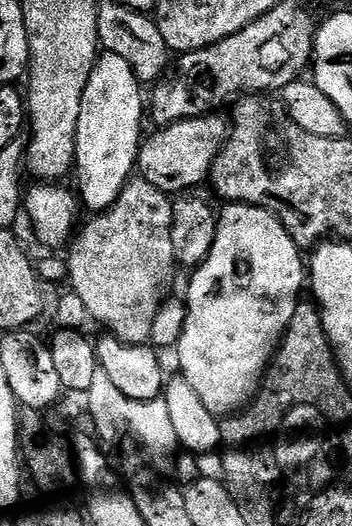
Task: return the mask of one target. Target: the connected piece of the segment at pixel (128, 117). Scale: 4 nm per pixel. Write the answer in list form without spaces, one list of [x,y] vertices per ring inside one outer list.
[[[103,52],[98,58],[93,67],[90,75],[90,79],[87,80],[86,91],[83,92],[82,97],[82,108],[79,111],[78,115],[78,135],[76,136],[76,163],[74,166],[75,176],[78,175],[78,187],[76,186],[79,200],[82,202],[83,208],[86,210],[93,209],[91,212],[93,214],[99,215],[105,212],[109,207],[114,204],[114,202],[118,199],[118,195],[122,195],[122,191],[125,186],[131,180],[133,173],[136,169],[137,161],[139,160],[140,147],[142,144],[142,136],[144,130],[142,131],[142,113],[144,111],[145,114],[145,106],[144,109],[142,107],[142,93],[140,91],[142,89],[141,82],[138,81],[137,77],[133,73],[133,69],[129,66],[129,63],[126,62],[126,59],[122,59],[120,55],[114,55],[113,53]]]

